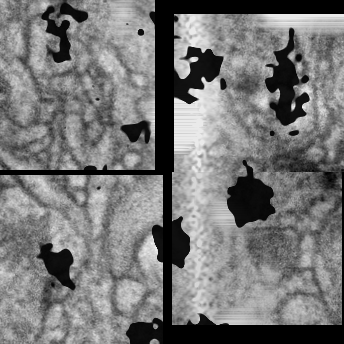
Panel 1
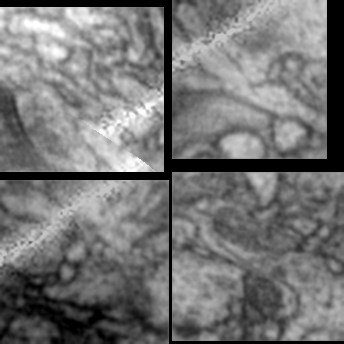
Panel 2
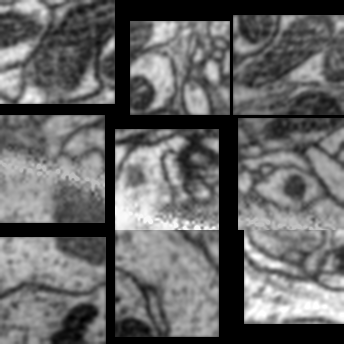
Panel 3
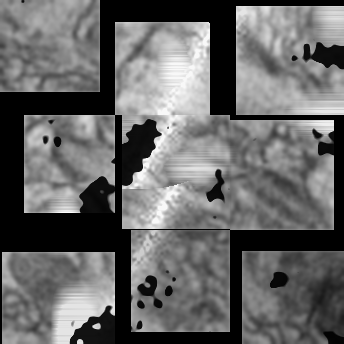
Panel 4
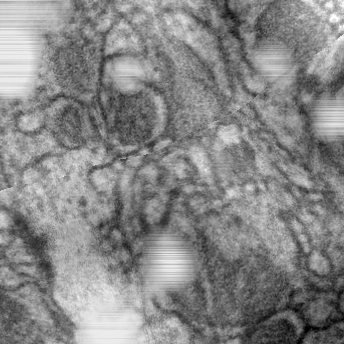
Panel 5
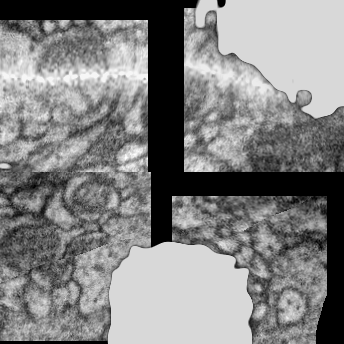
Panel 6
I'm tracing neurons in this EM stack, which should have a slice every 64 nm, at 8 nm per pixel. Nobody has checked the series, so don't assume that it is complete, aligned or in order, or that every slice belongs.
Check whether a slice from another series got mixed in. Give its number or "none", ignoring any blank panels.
3

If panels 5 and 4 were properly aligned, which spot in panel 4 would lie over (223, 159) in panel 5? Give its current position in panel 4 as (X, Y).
(191, 220)

